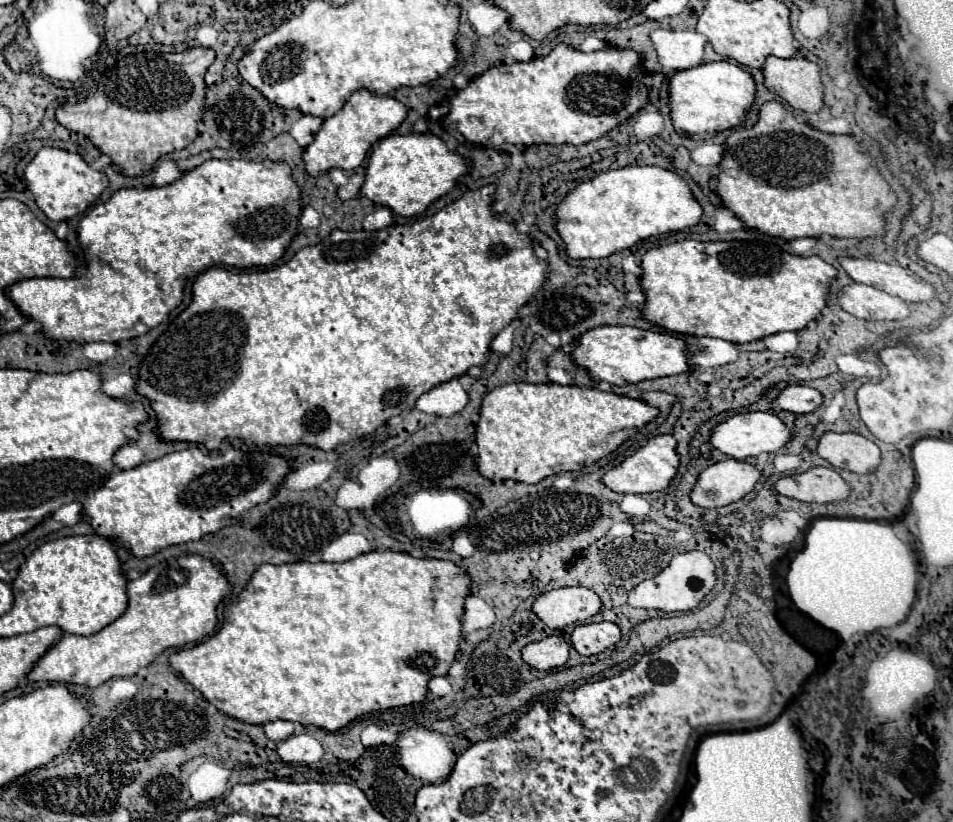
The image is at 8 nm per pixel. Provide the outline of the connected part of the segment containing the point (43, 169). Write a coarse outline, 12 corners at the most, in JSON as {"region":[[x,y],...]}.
{"region":[[50,146],[26,166],[54,222],[84,214],[108,186],[80,154]]}

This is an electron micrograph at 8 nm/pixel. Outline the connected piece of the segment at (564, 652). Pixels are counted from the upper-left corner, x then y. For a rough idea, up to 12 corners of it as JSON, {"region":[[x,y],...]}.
{"region":[[548,636],[522,650],[534,670],[552,670],[568,662],[568,642]]}

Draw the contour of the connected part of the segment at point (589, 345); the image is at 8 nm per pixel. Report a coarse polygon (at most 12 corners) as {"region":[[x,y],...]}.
{"region":[[632,326],[578,338],[594,380],[636,384],[692,370],[684,340]]}

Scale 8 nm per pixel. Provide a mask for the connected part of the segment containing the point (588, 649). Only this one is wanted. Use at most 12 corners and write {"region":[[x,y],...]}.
{"region":[[612,622],[580,624],[572,632],[578,654],[600,654],[620,642]]}

